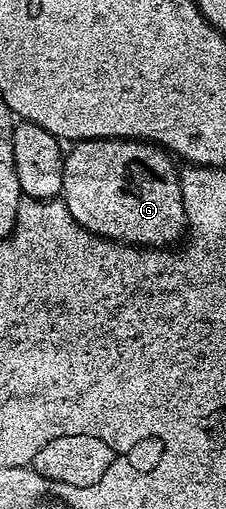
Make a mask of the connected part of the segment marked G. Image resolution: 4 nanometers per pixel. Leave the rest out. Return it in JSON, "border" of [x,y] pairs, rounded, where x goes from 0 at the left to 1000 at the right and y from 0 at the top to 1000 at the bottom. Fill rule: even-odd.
{"border":[[[602,275],[602,289],[469,312],[425,312],[425,277],[345,277],[305,293],[283,301],[292,401],[381,454],[606,485],[761,485],[819,464],[796,342],[739,293]],[[372,308],[407,308],[407,316],[372,316]]]}

